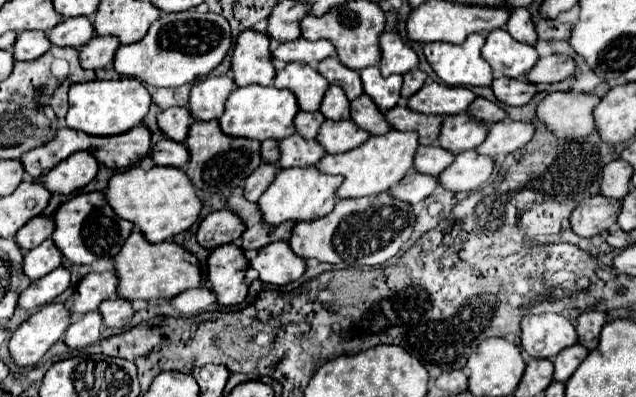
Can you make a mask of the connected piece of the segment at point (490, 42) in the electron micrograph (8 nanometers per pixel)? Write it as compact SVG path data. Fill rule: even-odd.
M496 29L486 37L482 57L496 73L516 79L536 65L538 51L532 45L512 39L506 29Z

